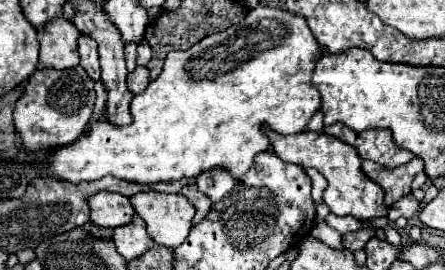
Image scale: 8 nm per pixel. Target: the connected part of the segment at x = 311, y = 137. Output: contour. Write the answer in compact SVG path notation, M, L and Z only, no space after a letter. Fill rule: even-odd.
M266 124L262 126L262 132L270 138L270 144L274 152L284 160L298 164L302 168L316 168L326 180L328 186L324 190L324 202L328 204L330 212L336 216L354 216L358 220L370 220L376 216L386 216L388 208L384 206L384 190L380 190L378 184L374 184L362 170L360 170L360 156L356 154L356 148L340 142L338 138L332 138L330 134L316 134L310 130L304 130L300 134L282 136L270 130Z

